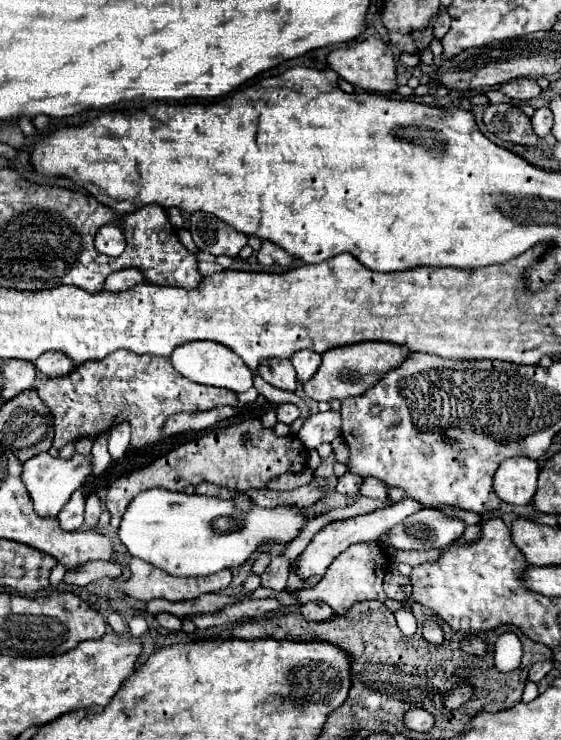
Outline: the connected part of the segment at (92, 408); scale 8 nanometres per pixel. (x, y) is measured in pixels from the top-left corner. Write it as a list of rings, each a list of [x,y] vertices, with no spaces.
[[[117,350],[103,360],[81,364],[67,376],[45,378],[39,382],[37,392],[55,418],[53,446],[57,450],[69,440],[79,440],[81,436],[97,438],[101,432],[121,422],[131,424],[131,448],[139,448],[161,440],[163,424],[173,412],[211,410],[215,408],[215,402],[227,406],[237,400],[231,390],[187,380],[173,368],[169,358],[139,356],[127,350]]]

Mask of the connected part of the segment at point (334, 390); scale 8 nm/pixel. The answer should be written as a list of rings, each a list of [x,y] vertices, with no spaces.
[[[371,342],[371,344],[351,344],[333,348],[331,352],[323,354],[323,362],[319,366],[319,372],[305,382],[305,394],[313,400],[345,400],[347,396],[359,396],[367,392],[375,382],[383,378],[385,372],[391,368],[397,368],[401,360],[407,360],[413,352],[409,348],[399,348],[397,344],[383,344],[383,342]]]

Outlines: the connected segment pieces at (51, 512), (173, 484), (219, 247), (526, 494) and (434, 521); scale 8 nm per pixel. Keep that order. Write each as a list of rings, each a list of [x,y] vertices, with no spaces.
[[[45,452],[45,454],[37,454],[35,458],[25,462],[23,482],[29,490],[29,496],[35,504],[37,514],[55,518],[59,514],[59,510],[67,504],[71,494],[85,482],[85,478],[89,474],[91,474],[91,456],[81,456],[75,452],[73,458],[61,458],[61,456],[51,458],[51,454]]]
[[[245,420],[223,430],[207,432],[201,438],[173,448],[169,454],[157,458],[149,466],[117,477],[107,488],[105,494],[106,509],[123,516],[129,502],[143,490],[163,486],[167,490],[185,490],[189,484],[197,486],[199,482],[211,482],[229,490],[253,490],[265,488],[271,478],[277,478],[285,472],[303,472],[307,468],[307,448],[297,436],[275,436],[273,430],[263,428],[261,420]]]
[[[195,212],[191,216],[189,232],[199,250],[211,252],[215,256],[237,256],[239,250],[247,244],[247,236],[243,232],[237,232],[233,226],[205,212]]]
[[[525,456],[507,458],[495,472],[493,490],[507,504],[529,504],[537,490],[537,476],[539,464],[535,460]]]
[[[421,508],[405,522],[395,524],[389,532],[389,542],[397,550],[443,550],[465,532],[465,522],[447,516],[435,508]]]

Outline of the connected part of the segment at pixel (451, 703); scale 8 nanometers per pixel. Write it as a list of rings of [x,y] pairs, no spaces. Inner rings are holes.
[[[459,684],[459,688],[455,688],[455,690],[451,690],[451,692],[447,694],[447,698],[445,698],[445,708],[455,710],[455,708],[459,708],[461,704],[465,704],[469,698],[471,698],[471,686]]]

